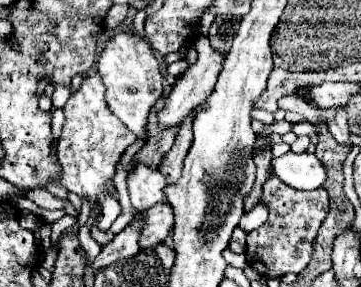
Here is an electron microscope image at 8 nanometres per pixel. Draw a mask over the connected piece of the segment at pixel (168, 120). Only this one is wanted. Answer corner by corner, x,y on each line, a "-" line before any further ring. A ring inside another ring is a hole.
199,37
195,41
195,49
197,49
197,61
177,79
177,83
173,85
171,93
167,95
165,99
165,107
161,109
161,113
157,115
157,123
159,123
159,129
167,129
167,127
177,127
197,105
201,105
211,93
213,93
213,87
215,87
215,81
217,81
217,75
221,71
221,63
223,63
223,57
217,55
211,45
209,45
209,39
207,37

